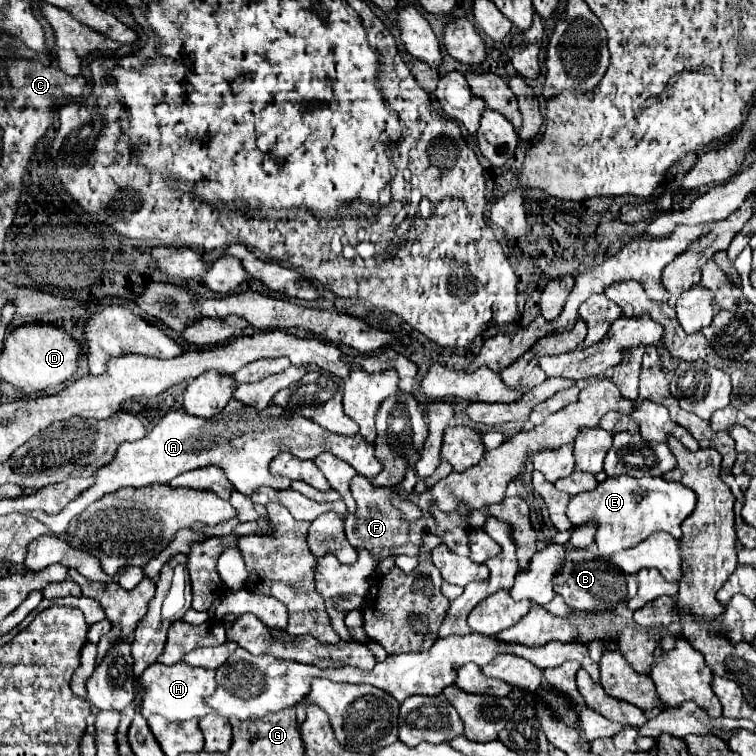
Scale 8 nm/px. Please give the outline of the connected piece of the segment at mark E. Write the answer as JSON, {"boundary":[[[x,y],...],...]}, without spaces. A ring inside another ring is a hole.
{"boundary":[[[608,477],[598,483],[594,493],[578,493],[568,503],[566,515],[572,525],[598,521],[596,545],[602,557],[628,549],[656,531],[666,531],[676,539],[682,537],[680,523],[694,511],[696,505],[694,491],[684,485],[664,481],[662,477],[642,477],[636,487],[640,487],[640,491],[634,491],[634,477]]]}

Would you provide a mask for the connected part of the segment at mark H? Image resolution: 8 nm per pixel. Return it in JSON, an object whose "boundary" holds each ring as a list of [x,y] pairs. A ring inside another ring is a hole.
{"boundary":[[[184,661],[168,667],[162,663],[154,663],[150,665],[150,669],[146,669],[142,673],[142,677],[138,677],[138,687],[142,689],[142,697],[136,699],[136,707],[138,711],[148,717],[152,713],[160,713],[164,715],[168,721],[184,721],[184,719],[202,719],[206,713],[210,713],[210,707],[206,707],[204,697],[212,695],[216,689],[214,683],[214,671],[210,669],[194,669],[190,665],[186,665]]]}

